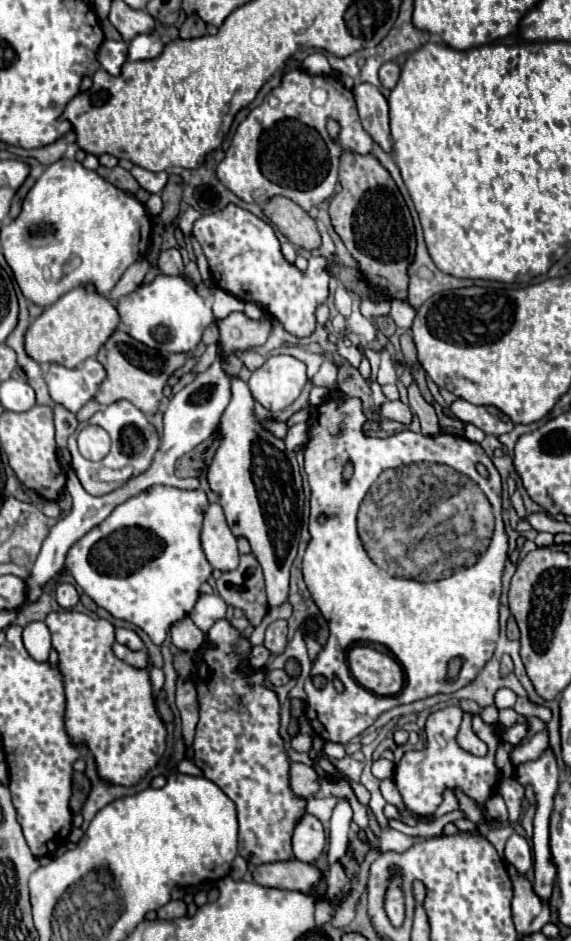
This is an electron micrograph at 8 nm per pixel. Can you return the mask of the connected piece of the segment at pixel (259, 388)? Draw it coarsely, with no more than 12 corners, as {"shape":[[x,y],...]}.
{"shape":[[269,356],[249,380],[253,398],[273,414],[289,408],[307,366]]}

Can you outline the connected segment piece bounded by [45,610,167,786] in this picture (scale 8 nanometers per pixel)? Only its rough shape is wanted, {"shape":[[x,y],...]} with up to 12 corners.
{"shape":[[65,610],[45,624],[67,734],[105,782],[135,786],[167,736],[147,670],[115,628]]}

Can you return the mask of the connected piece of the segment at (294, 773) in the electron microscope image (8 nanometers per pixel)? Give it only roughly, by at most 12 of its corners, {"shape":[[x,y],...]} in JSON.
{"shape":[[291,764],[291,788],[311,798],[319,790],[319,774],[307,764]]}

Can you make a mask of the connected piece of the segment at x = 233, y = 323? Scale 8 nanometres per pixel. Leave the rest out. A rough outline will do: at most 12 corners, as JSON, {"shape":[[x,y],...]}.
{"shape":[[231,312],[219,326],[221,354],[235,354],[265,342],[269,318],[253,320]]}

